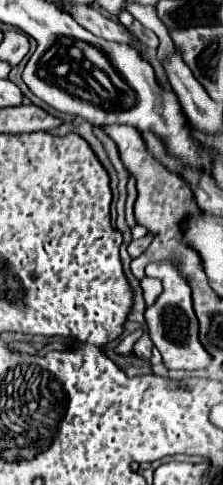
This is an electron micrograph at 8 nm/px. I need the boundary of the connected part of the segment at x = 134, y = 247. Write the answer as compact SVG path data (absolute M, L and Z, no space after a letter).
M145 235L143 239L137 239L137 241L131 241L129 243L129 247L127 247L127 251L129 251L129 255L131 255L131 259L135 259L135 257L139 257L147 247L149 247L149 243L151 243L151 237L149 235Z

